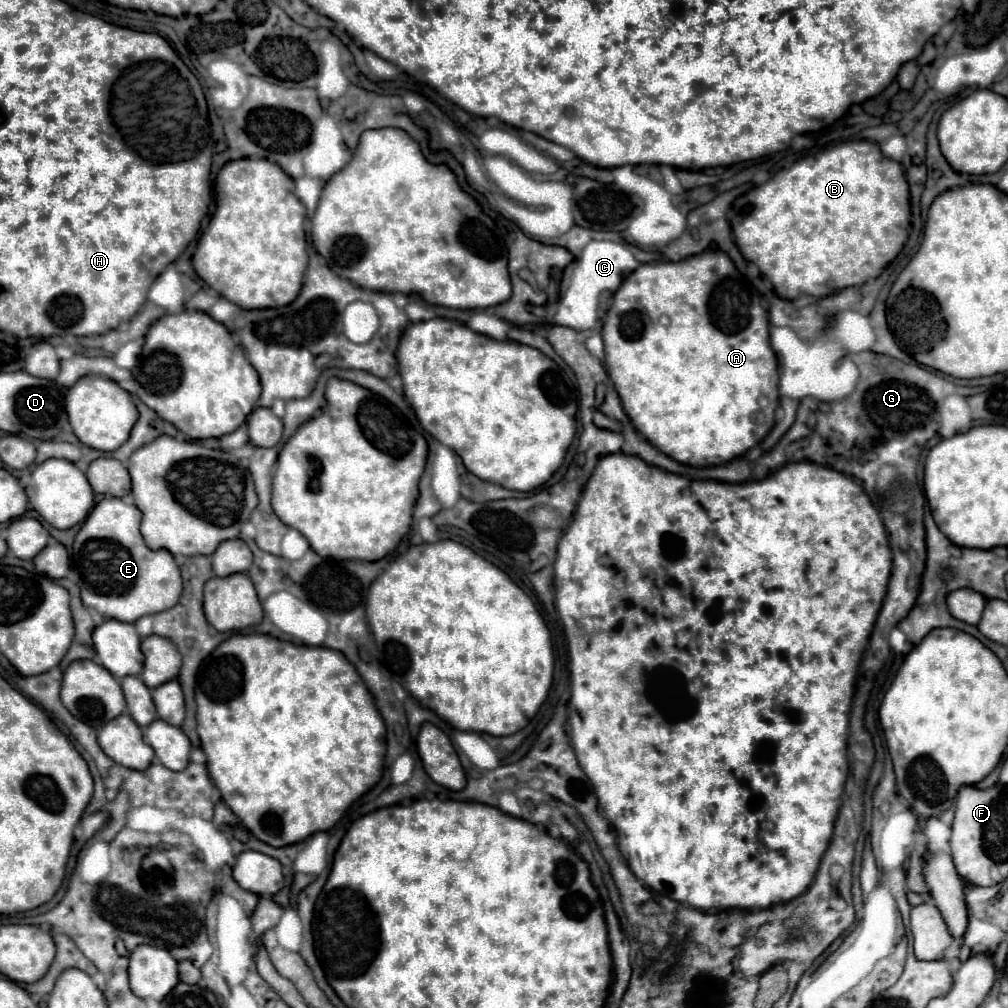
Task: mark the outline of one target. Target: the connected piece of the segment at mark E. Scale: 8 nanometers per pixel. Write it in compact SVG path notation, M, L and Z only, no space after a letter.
M102 499L82 529L78 531L72 547L72 567L80 575L80 595L86 607L94 607L100 615L112 617L124 623L134 623L142 615L152 615L174 607L182 595L180 569L168 551L152 551L146 547L140 535L140 511L134 505L126 505L122 499Z

